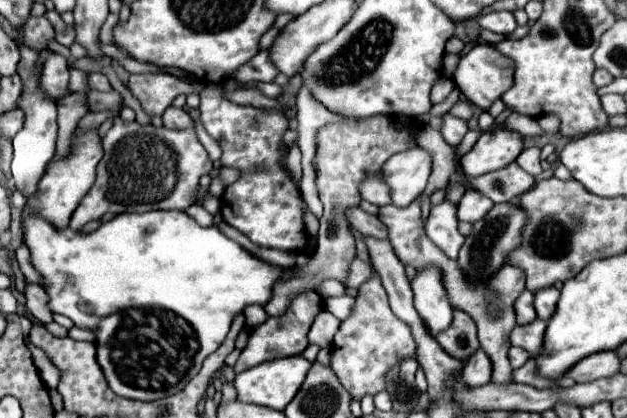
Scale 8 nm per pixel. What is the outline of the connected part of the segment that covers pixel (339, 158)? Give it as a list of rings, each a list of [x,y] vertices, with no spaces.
[[[375,115],[363,121],[345,121],[339,125],[327,125],[317,135],[317,155],[315,155],[315,171],[317,171],[317,189],[319,199],[325,207],[321,217],[321,227],[315,239],[315,249],[305,265],[301,265],[293,277],[281,279],[273,287],[273,297],[265,305],[265,313],[271,317],[279,317],[289,307],[289,301],[297,297],[297,293],[315,289],[325,279],[337,279],[345,285],[347,271],[351,261],[355,259],[355,239],[351,235],[351,225],[345,219],[345,209],[351,205],[359,205],[359,183],[377,173],[383,163],[389,159],[389,155],[395,155],[399,151],[405,151],[409,147],[415,147],[415,137],[421,129],[421,123],[411,117],[391,117],[393,121],[387,121],[387,115]]]

